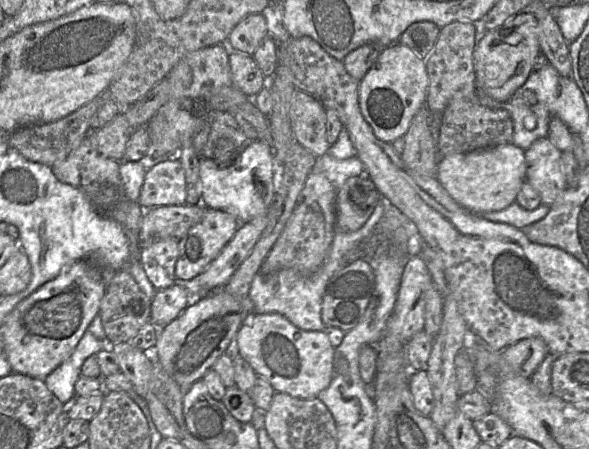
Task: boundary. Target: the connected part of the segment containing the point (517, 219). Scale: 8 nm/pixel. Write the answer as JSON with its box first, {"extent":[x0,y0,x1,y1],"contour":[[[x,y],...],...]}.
{"extent":[477,202,549,230],"contour":[[[514,202],[501,211],[486,212],[477,215],[494,223],[506,224],[524,230],[531,224],[542,220],[547,215],[549,208],[549,206],[541,203],[535,210],[528,211]]]}

